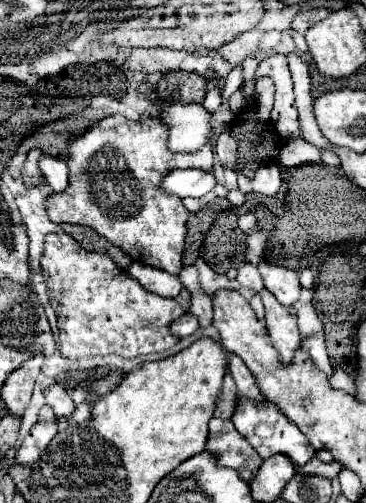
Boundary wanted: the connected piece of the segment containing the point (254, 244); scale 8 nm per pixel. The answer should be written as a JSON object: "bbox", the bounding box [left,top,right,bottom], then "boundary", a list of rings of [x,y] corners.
{"bbox":[247,223,267,263],"boundary":[[[257,223],[257,231],[253,231],[249,237],[247,237],[247,263],[259,263],[263,259],[263,253],[265,253],[265,243],[267,243],[267,235],[261,231],[261,223]]]}

